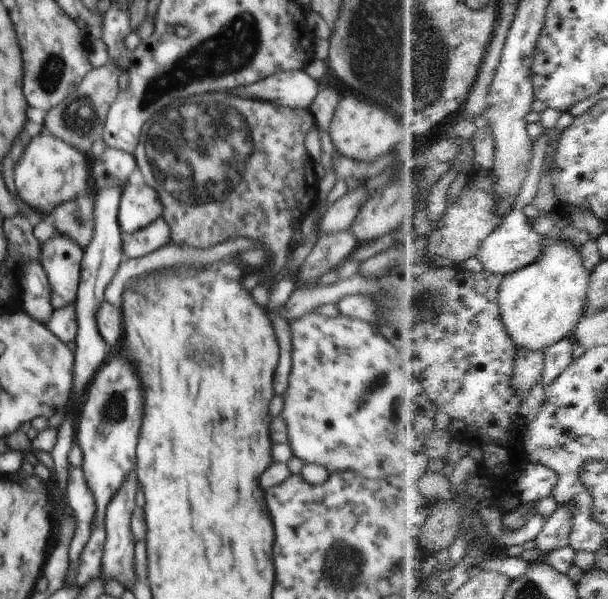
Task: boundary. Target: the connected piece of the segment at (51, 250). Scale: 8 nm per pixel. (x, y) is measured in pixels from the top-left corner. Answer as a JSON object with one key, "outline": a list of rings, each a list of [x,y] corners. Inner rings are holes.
{"outline":[[[55,234],[41,245],[39,262],[50,288],[54,310],[75,302],[83,249],[74,240]]]}

